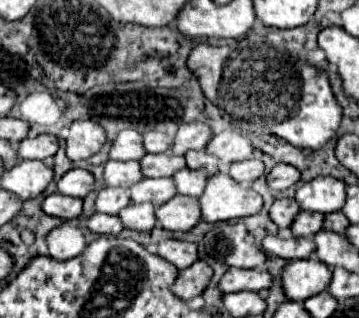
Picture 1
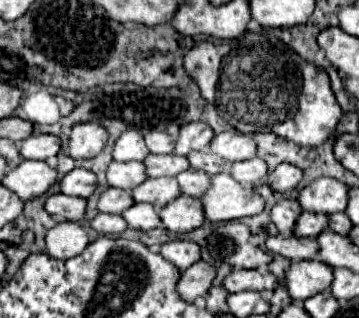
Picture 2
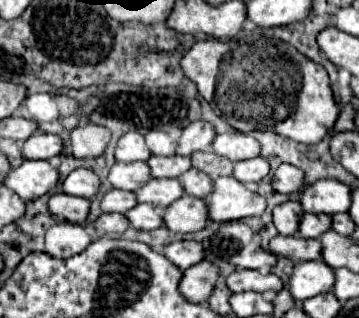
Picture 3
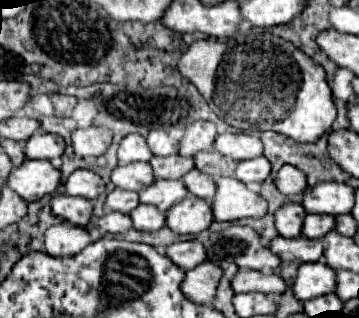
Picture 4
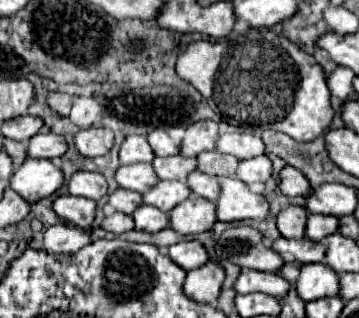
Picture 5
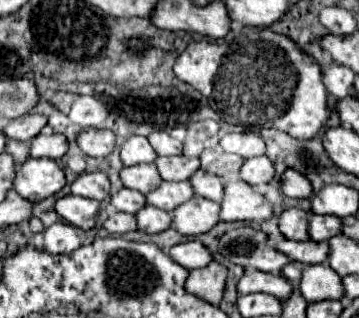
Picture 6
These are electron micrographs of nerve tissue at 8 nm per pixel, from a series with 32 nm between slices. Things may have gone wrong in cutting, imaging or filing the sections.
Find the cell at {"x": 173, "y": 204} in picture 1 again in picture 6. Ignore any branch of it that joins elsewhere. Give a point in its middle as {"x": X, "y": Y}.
{"x": 196, "y": 216}

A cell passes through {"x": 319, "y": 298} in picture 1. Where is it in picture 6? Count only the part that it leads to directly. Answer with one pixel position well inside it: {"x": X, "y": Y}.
{"x": 323, "y": 315}

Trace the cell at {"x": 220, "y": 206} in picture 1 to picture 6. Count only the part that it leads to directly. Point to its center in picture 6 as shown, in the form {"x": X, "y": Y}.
{"x": 241, "y": 203}

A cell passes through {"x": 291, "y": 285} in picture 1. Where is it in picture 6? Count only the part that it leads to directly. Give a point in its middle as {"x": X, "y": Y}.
{"x": 319, "y": 283}

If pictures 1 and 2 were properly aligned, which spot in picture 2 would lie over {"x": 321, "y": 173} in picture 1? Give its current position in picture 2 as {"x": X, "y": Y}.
{"x": 321, "y": 173}

